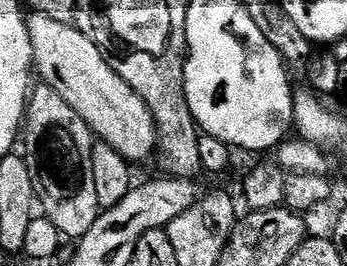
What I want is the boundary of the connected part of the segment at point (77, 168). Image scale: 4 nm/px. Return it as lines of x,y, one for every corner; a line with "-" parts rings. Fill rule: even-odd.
44,85
32,88
27,100
27,118
23,124
23,157
27,161
27,169
31,169
31,181
35,185
40,210
41,207
45,210
42,211
44,218
50,219
66,240
76,241
84,237
87,229
95,225
99,214
95,197
95,176
91,170
94,142
95,136
83,117
79,117
79,113
75,113
75,109
71,109
71,105
67,105
67,101
63,101
63,97
55,93
55,89

